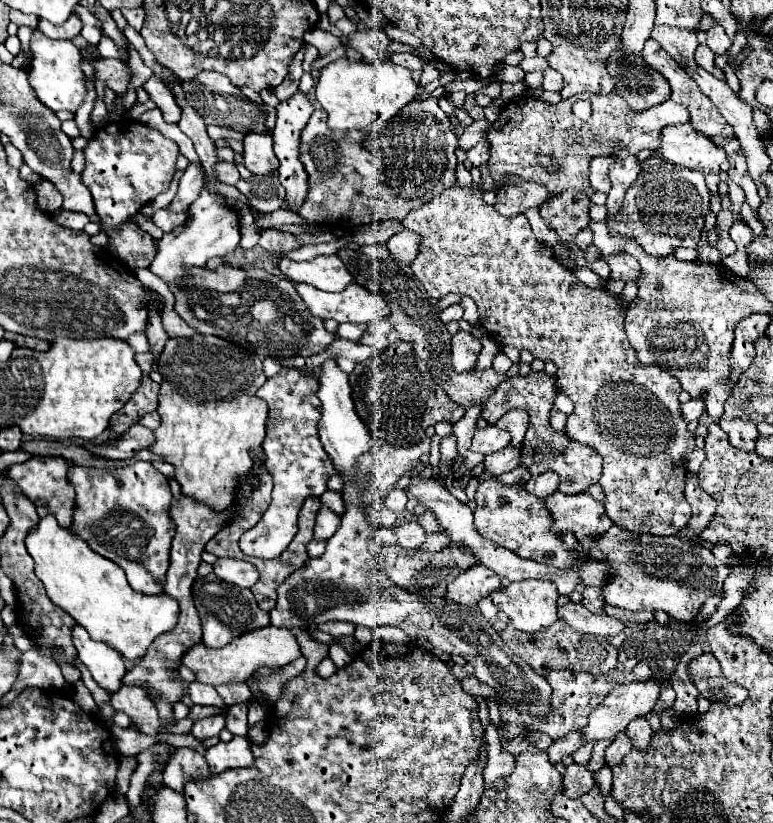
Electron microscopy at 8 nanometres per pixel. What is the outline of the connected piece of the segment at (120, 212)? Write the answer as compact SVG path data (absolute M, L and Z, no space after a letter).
M122 119L96 131L90 145L84 149L84 155L86 167L82 171L82 183L94 197L102 227L116 229L128 221L132 213L148 205L156 195L168 191L178 157L178 145L156 129L150 129L138 121Z

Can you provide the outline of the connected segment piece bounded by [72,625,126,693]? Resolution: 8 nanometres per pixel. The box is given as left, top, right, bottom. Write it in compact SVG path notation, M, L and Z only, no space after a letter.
M80 625L74 627L72 635L78 659L88 667L92 679L108 693L116 693L122 687L122 677L126 673L122 655L116 649L110 649L106 643L90 639L86 629Z

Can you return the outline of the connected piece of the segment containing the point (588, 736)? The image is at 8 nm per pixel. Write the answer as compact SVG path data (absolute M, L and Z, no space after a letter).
M650 679L650 681L634 681L634 683L626 683L626 685L620 685L618 689L614 689L604 701L602 705L598 705L598 709L594 709L588 717L588 725L582 729L584 733L584 741L600 741L600 739L608 739L608 741L614 741L616 733L624 731L628 727L630 721L634 721L634 717L642 717L642 715L648 715L658 697L660 697L660 685L662 681L656 681L656 679Z

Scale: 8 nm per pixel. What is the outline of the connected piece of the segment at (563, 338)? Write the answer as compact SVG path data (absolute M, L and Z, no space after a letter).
M458 185L442 191L438 197L434 197L432 201L424 203L420 209L410 211L410 215L402 221L406 229L412 229L416 233L422 235L422 247L418 257L410 263L410 269L414 273L414 277L424 285L424 289L430 293L430 297L440 299L446 293L460 293L460 295L468 295L470 299L474 299L474 303L478 305L478 315L480 315L480 325L488 331L488 335L498 343L498 345L512 345L516 349L528 349L534 359L542 361L552 361L558 367L558 389L572 399L574 403L574 415L570 415L568 423L566 423L566 435L572 441L590 445L594 447L598 453L602 453L604 457L604 469L602 469L602 489L606 495L606 515L614 519L616 525L632 529L632 531L642 531L642 533L656 533L656 535L676 535L678 529L682 529L688 519L690 519L690 505L684 497L684 477L686 477L686 459L684 455L688 451L692 451L694 445L694 435L686 431L686 423L680 415L680 401L678 395L682 391L682 387L678 385L678 379L664 369L650 369L644 367L636 353L634 347L628 343L626 331L624 331L624 317L626 317L626 309L620 307L618 297L610 295L606 289L588 289L584 283L580 283L574 273L570 269L566 269L562 263L558 263L558 259L554 257L554 251L542 243L538 243L538 239L534 237L530 223L526 221L524 215L514 215L514 217L504 217L500 215L492 205L484 203L482 199L482 191L476 189L472 191L470 187L462 189Z

